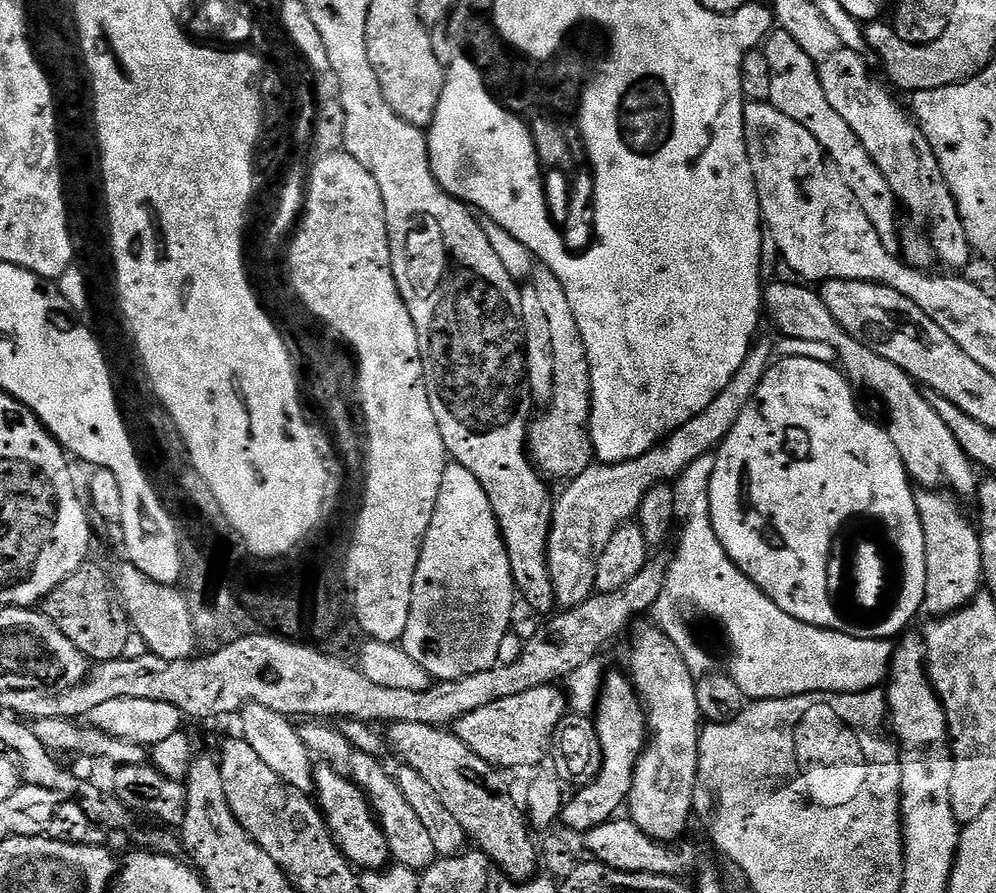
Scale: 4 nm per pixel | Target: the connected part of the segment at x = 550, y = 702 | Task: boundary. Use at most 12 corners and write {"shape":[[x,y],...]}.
{"shape":[[557,685],[502,698],[450,726],[496,768],[553,753],[569,699]]}

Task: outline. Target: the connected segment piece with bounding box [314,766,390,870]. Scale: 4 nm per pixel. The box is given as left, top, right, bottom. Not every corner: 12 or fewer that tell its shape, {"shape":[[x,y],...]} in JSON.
{"shape":[[317,767],[332,837],[360,870],[389,863],[388,839],[362,788]]}

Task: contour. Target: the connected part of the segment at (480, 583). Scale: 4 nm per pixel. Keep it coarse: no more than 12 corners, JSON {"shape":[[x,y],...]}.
{"shape":[[449,463],[404,652],[440,682],[495,668],[516,579],[500,524]]}

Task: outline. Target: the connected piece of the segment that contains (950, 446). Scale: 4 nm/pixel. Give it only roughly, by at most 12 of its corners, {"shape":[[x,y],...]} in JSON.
{"shape":[[772,283],[782,335],[834,346],[857,389],[880,396],[909,477],[975,497],[977,469],[921,385],[846,334],[815,287]]}

